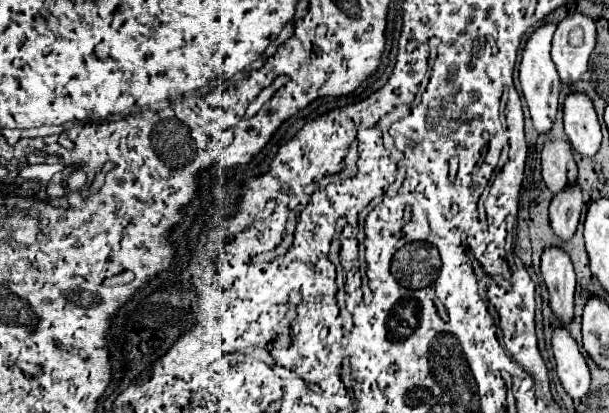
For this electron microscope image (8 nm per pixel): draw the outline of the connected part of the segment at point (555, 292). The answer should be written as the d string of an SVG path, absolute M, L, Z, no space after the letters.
M547 248L541 256L541 274L549 290L549 304L563 326L573 322L575 270L561 248Z

